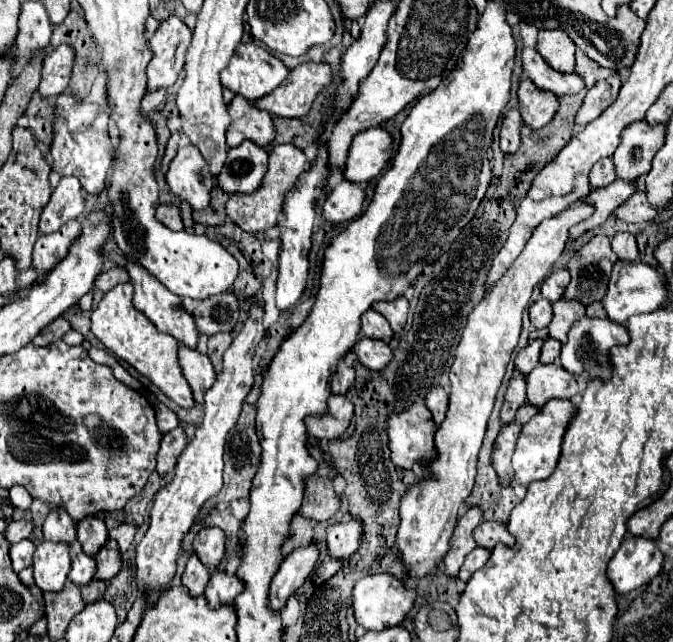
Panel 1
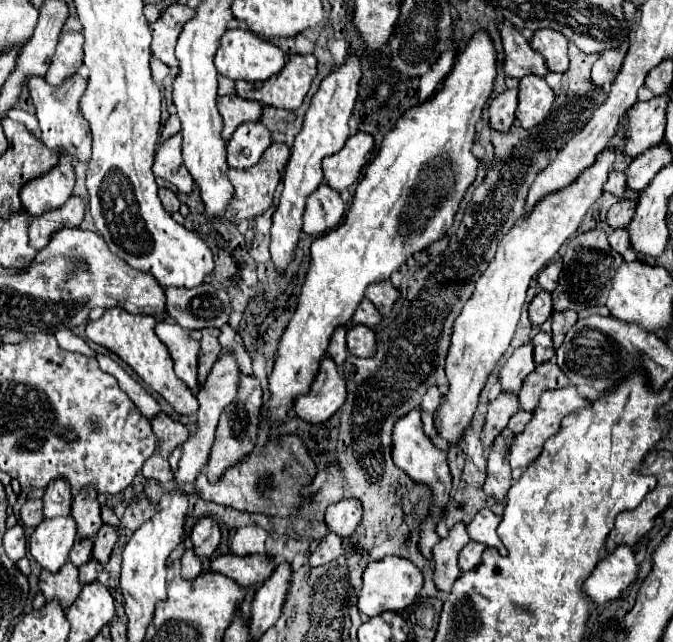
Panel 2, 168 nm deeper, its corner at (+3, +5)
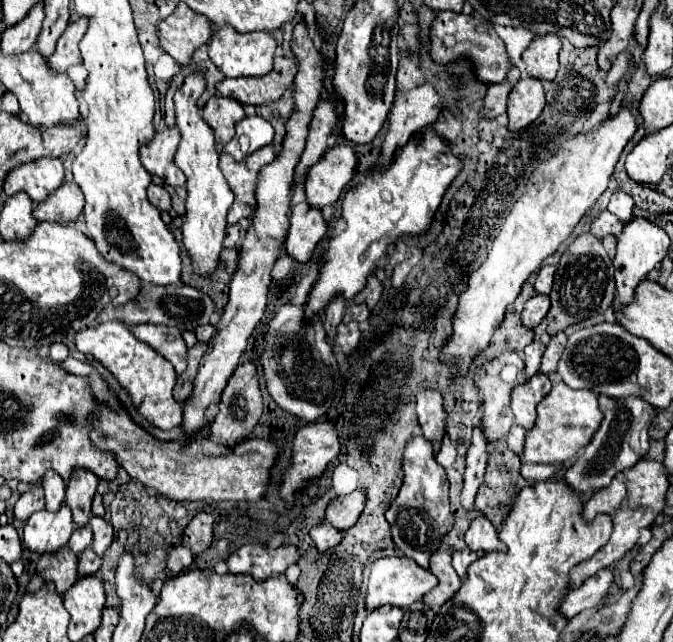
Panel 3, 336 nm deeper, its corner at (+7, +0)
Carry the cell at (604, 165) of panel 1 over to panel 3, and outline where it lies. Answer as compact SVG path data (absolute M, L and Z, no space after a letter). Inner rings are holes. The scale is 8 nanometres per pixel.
M618 190L618 192L612 194L610 204L608 204L608 210L610 210L616 218L620 218L624 224L628 224L628 220L632 218L632 208L634 208L634 202L632 202L632 198L630 198L626 192Z

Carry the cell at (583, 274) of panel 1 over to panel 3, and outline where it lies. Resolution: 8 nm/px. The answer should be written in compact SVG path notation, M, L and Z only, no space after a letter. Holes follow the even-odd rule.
M580 234L568 250L562 254L558 266L556 266L556 276L554 276L554 286L550 292L552 308L546 314L548 328L546 332L550 336L564 332L568 326L578 324L590 316L604 314L614 300L614 282L612 282L614 266L612 260L606 256L606 250L602 242L592 236L592 234Z

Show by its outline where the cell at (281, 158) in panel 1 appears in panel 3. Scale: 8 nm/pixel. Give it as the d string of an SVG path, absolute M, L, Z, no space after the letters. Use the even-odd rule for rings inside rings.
M272 144L256 150L244 162L236 162L224 150L220 152L220 170L228 180L228 186L234 192L234 204L228 210L228 224L236 224L240 218L248 218L256 208L254 188L258 182L258 172L262 166L270 164L276 158L276 150Z

